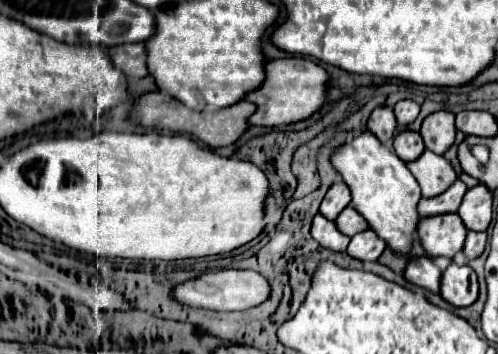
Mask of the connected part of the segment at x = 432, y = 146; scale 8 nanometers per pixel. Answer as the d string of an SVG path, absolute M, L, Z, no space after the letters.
M447 111L431 113L421 125L421 137L429 151L443 155L455 143L455 115Z

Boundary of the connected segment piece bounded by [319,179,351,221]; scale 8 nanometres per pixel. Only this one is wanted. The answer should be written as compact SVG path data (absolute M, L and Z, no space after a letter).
M337 179L337 181L329 187L329 191L327 191L327 195L325 195L325 199L323 199L319 211L321 211L327 219L333 221L333 219L337 219L337 215L349 205L349 201L351 201L351 193L349 193L345 181Z

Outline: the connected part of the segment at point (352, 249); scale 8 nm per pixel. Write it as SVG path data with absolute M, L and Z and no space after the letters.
M367 229L365 233L357 233L355 237L351 237L347 253L361 261L377 261L379 255L385 251L385 247L387 245L383 245L383 241L379 241L379 237L375 237L375 233Z

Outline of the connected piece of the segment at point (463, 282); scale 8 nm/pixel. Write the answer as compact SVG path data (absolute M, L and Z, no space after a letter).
M451 263L443 271L441 279L441 297L451 303L453 307L469 307L479 297L479 285L477 275L471 267L459 267Z

